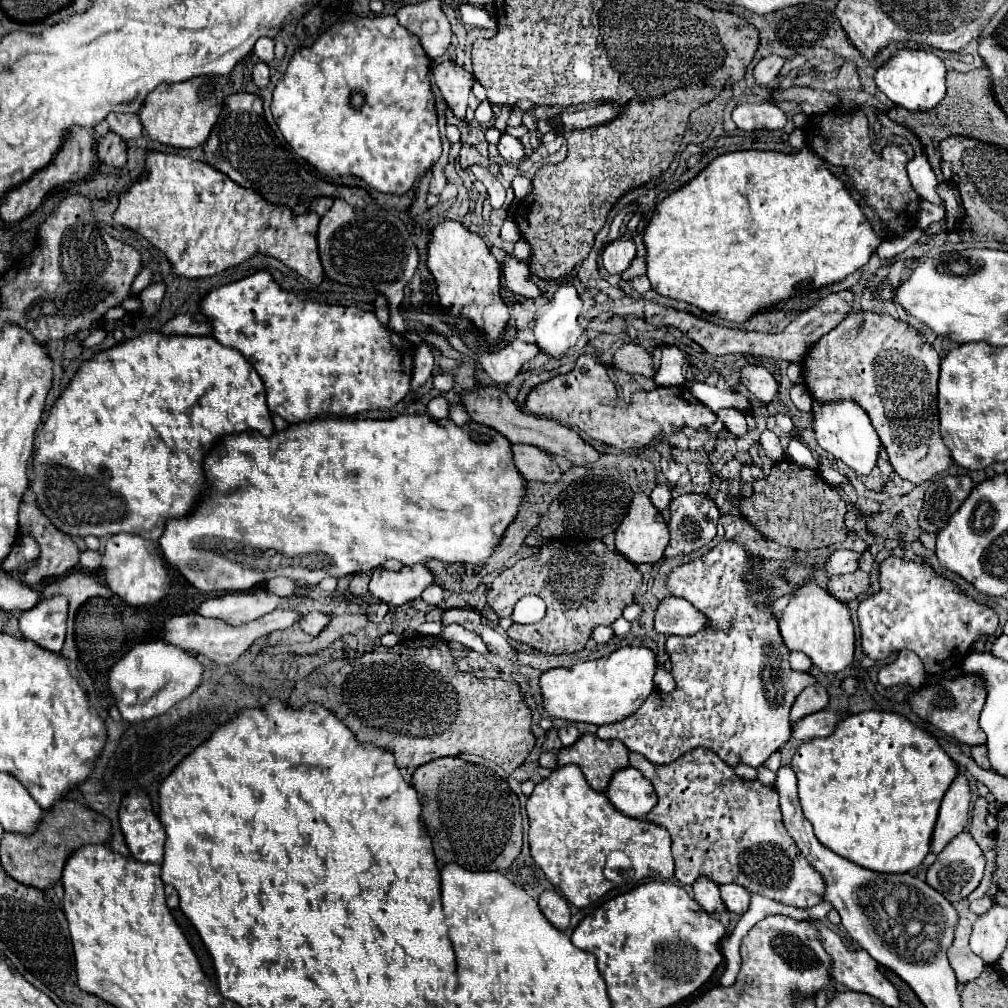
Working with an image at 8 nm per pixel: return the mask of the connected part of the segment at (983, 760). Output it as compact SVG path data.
M974 746L974 748L972 748L972 758L974 758L974 762L976 762L980 768L992 770L992 768L990 768L990 760L988 760L988 752L986 752L986 746Z

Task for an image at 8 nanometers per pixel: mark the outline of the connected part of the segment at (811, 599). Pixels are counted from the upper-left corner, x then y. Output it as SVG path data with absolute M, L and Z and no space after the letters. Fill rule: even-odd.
M806 582L796 592L774 600L778 628L784 644L792 652L804 652L814 666L824 674L836 674L844 670L854 656L854 626L846 604L830 596L818 584Z

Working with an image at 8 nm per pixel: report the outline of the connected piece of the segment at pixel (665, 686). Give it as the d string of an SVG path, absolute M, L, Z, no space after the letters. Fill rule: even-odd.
M662 664L658 666L658 672L656 672L656 674L658 674L658 682L656 682L656 684L658 684L658 688L660 688L662 692L668 692L668 694L670 694L670 692L676 690L676 686L674 686L674 678L664 670Z

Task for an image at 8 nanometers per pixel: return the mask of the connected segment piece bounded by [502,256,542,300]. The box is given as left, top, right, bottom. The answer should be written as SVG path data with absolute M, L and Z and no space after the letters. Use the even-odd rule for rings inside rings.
M506 256L502 270L504 270L504 280L506 280L508 290L522 294L524 298L532 298L532 300L542 296L542 290L528 278L528 274L530 274L528 262L518 262L512 256Z

